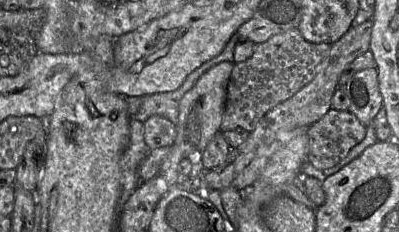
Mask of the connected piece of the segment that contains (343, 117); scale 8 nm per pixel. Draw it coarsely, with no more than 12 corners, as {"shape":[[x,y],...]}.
{"shape":[[329,109],[306,131],[307,161],[337,165],[365,137],[348,110]]}

